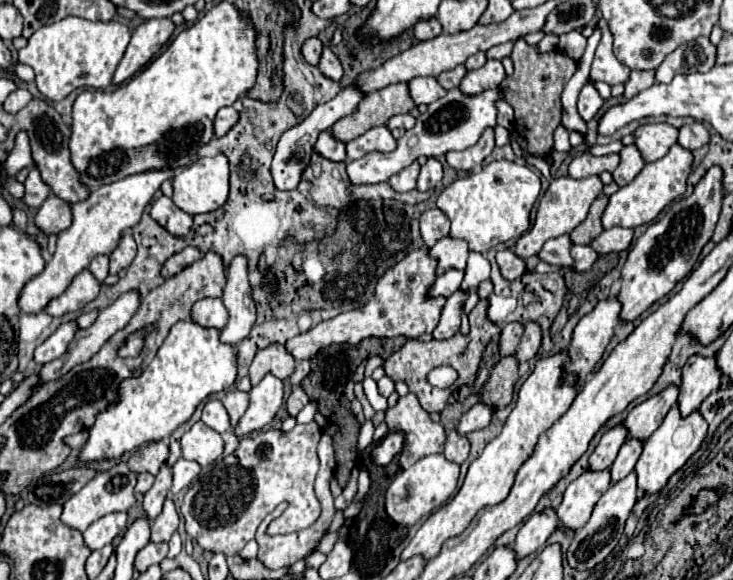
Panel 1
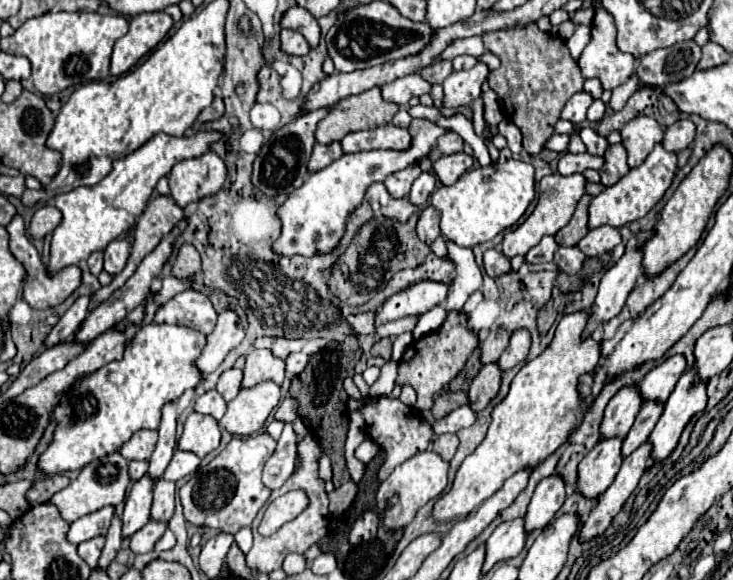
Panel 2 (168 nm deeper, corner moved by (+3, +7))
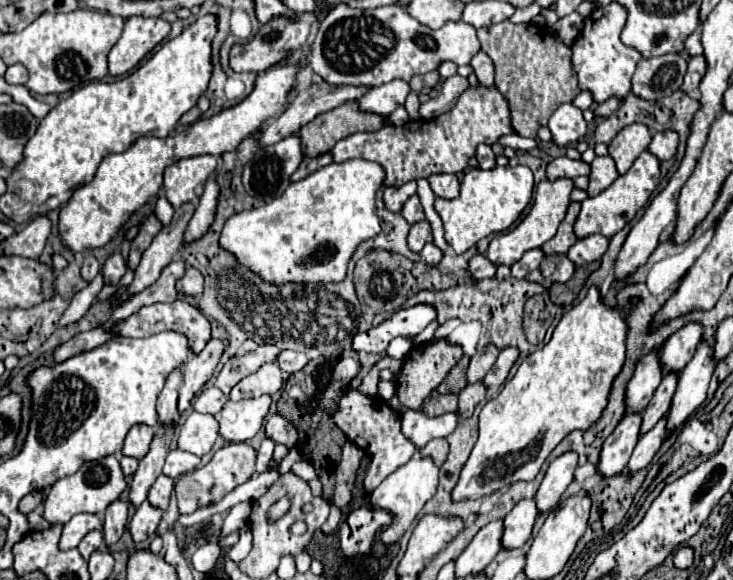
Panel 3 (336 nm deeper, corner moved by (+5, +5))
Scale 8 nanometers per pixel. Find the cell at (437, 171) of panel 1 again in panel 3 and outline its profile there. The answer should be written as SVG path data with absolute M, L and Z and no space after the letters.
M412 195L412 197L404 203L402 217L404 217L410 225L414 225L414 223L418 223L418 221L424 219L424 211L422 211L422 205L420 205L418 195Z

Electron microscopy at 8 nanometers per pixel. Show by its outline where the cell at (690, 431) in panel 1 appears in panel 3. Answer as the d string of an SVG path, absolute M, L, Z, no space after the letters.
M702 341L692 361L680 371L678 389L668 413L668 431L674 431L678 423L684 423L688 415L704 403L714 367L714 341Z

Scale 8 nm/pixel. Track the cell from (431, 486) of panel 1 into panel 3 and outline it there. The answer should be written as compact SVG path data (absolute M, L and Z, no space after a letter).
M412 457L406 465L402 465L400 469L396 469L394 473L390 473L370 495L370 503L372 507L378 507L378 509L384 509L392 515L392 523L382 531L380 539L384 545L392 545L396 543L404 531L412 525L412 521L416 519L416 515L422 511L424 503L434 497L436 493L436 487L438 487L438 467L434 465L432 459L426 459L426 457Z

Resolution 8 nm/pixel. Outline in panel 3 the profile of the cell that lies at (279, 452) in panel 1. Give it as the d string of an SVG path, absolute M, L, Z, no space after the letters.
M228 443L220 451L214 453L212 461L204 467L198 467L186 475L182 475L174 487L178 497L180 513L194 513L198 507L208 507L228 495L234 487L248 481L256 463L256 451L248 443Z

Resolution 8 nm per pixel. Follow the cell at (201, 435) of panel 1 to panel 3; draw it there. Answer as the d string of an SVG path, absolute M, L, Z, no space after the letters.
M194 411L180 429L178 447L202 457L212 449L216 437L218 437L218 421L212 415Z

